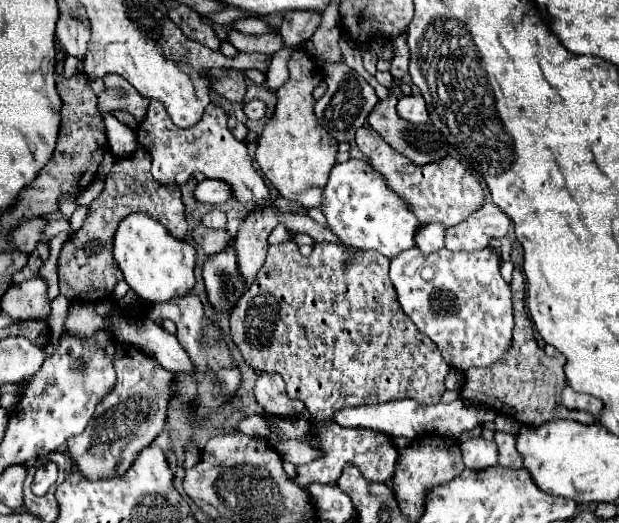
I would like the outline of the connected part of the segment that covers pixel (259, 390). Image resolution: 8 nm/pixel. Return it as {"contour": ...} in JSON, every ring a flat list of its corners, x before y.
{"contour":[[260,372,256,378,254,394,268,414,280,414,280,416,294,418,296,414,302,414,304,410,304,404,300,400,288,398,284,390,284,380,280,378,280,374]]}

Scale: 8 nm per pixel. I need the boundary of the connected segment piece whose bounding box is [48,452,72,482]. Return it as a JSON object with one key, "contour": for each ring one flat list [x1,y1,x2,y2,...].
{"contour":[[52,452,52,454,48,456,48,460,54,460,54,462,58,464,58,468,60,468,60,472,58,472,58,482,64,482,64,478,72,472,72,458,70,458,66,452]]}

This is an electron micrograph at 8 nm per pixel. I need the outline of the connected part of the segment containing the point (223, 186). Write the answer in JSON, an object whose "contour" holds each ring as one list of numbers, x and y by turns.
{"contour":[[204,180,196,186,194,194,196,194,198,202,212,204,212,206,222,206,224,202,228,202,234,196,230,184,224,180]]}

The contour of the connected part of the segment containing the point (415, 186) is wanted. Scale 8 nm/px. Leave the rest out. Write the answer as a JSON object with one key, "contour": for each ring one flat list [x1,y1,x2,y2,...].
{"contour":[[368,126,356,130,356,146,366,156,368,164,384,176,386,186,408,204,408,208,412,210,412,214,418,218,422,226,430,222,440,222,444,224,444,228,452,228,464,222,472,212,480,210,480,206,484,206,484,192,480,182,452,156,446,156,438,162,430,162,424,166,416,166,408,162,408,158,392,150]]}

